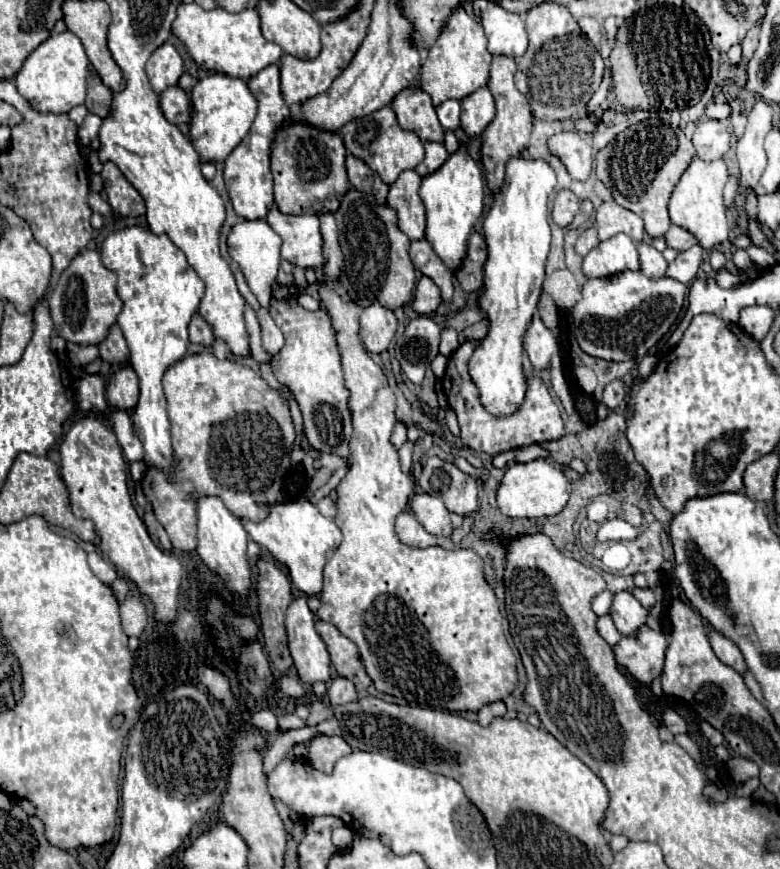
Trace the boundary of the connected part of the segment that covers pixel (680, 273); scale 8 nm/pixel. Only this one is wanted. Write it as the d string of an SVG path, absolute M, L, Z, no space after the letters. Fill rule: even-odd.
M693 245L691 249L681 251L677 255L677 259L667 269L667 277L677 279L681 283L691 283L697 275L701 261L703 261L703 249L699 245Z

